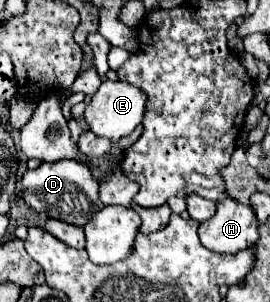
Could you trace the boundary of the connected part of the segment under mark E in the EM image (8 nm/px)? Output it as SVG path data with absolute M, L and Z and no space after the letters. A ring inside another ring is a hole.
M105 80L105 82L101 82L99 90L91 98L91 102L87 104L83 116L85 116L85 122L93 134L107 138L111 142L119 142L119 138L131 134L135 130L135 126L141 124L143 114L145 114L145 106L147 106L147 96L141 88L137 88L133 84L119 82L119 80L117 82Z

